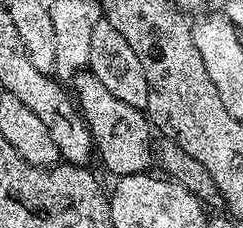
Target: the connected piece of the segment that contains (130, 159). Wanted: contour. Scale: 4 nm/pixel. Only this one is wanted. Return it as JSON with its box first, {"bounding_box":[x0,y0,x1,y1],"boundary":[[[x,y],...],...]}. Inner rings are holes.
{"bounding_box":[72,71,152,178],"boundary":[[[89,71],[78,73],[72,78],[73,96],[82,119],[85,121],[90,138],[94,140],[96,157],[102,160],[102,165],[115,178],[145,173],[152,165],[152,126],[143,110],[128,107],[116,95],[108,95],[104,83],[96,79]]]}

